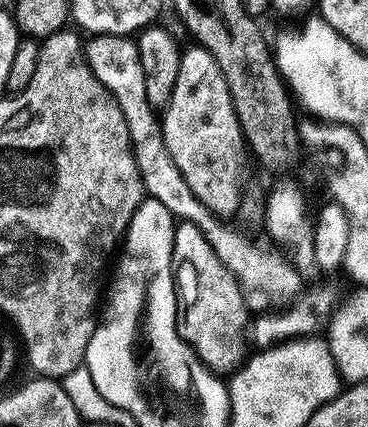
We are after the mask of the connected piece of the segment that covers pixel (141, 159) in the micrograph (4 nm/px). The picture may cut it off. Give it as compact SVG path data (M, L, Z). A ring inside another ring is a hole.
M97 35L86 40L85 54L97 81L111 91L112 97L121 105L121 113L125 113L125 125L129 125L129 141L137 169L141 173L144 192L150 198L161 201L163 191L187 191L189 185L185 185L181 169L173 165L173 157L169 157L169 149L165 149L160 116L156 108L151 106L149 93L145 93L145 73L141 69L141 57L137 53L135 39L122 35Z

